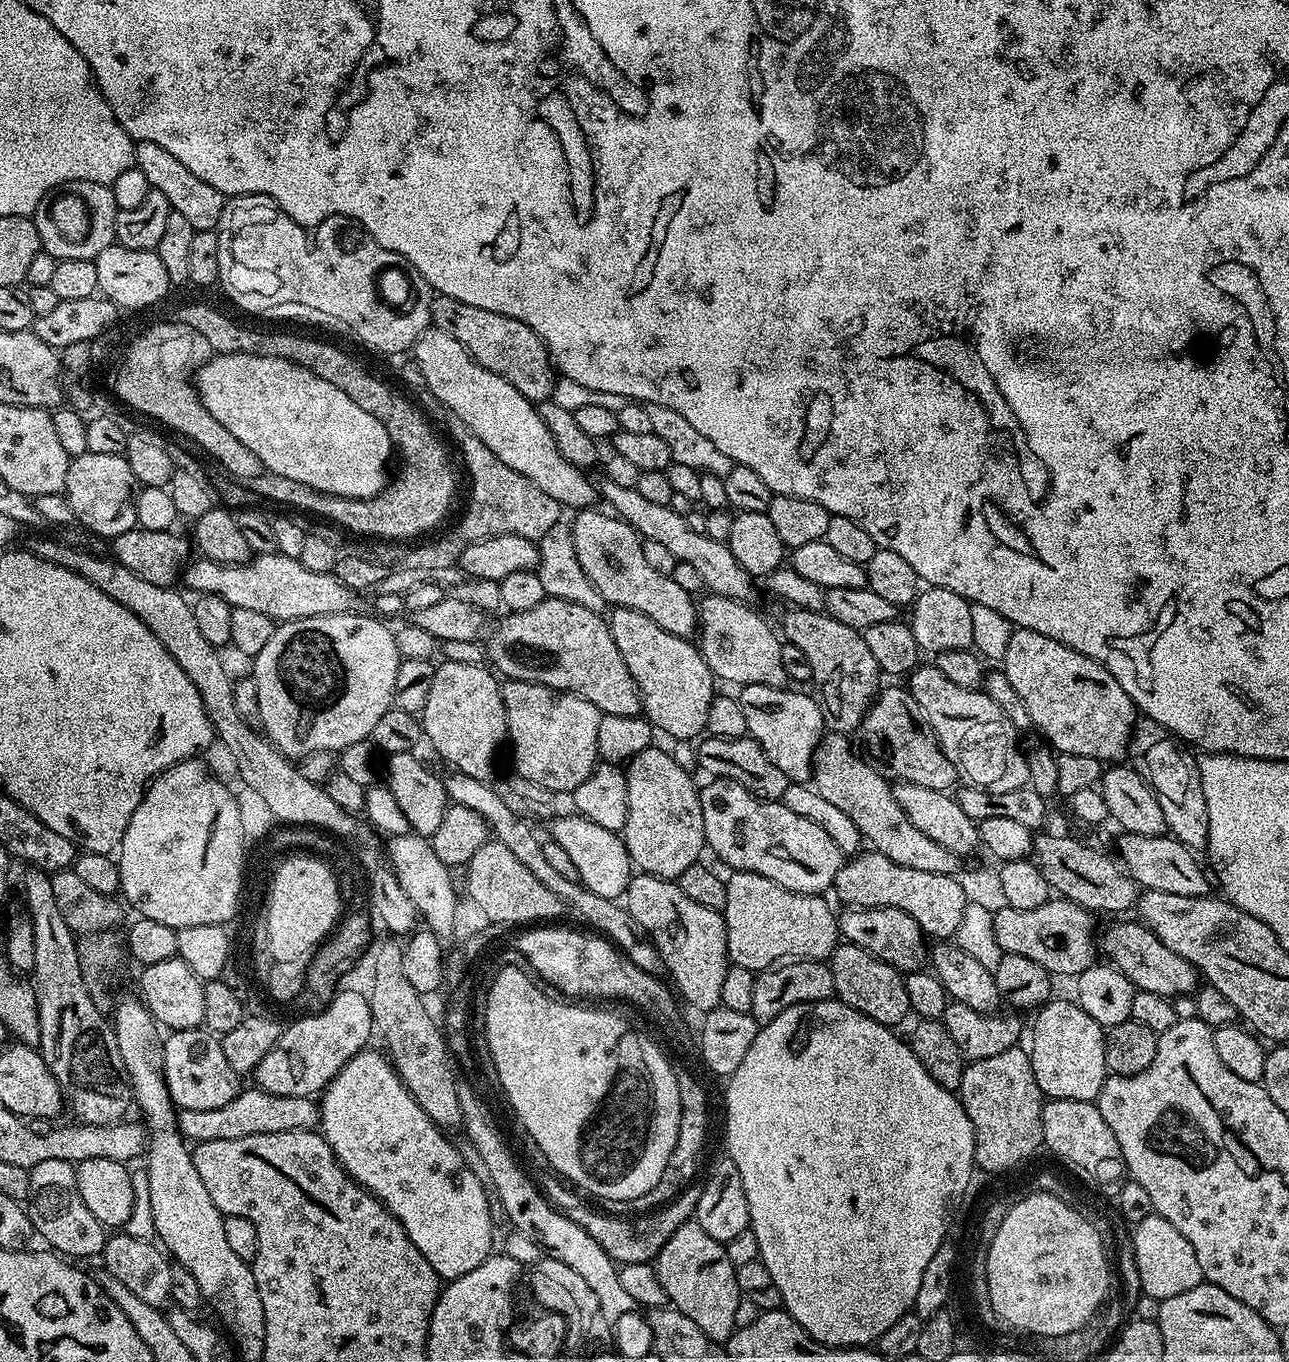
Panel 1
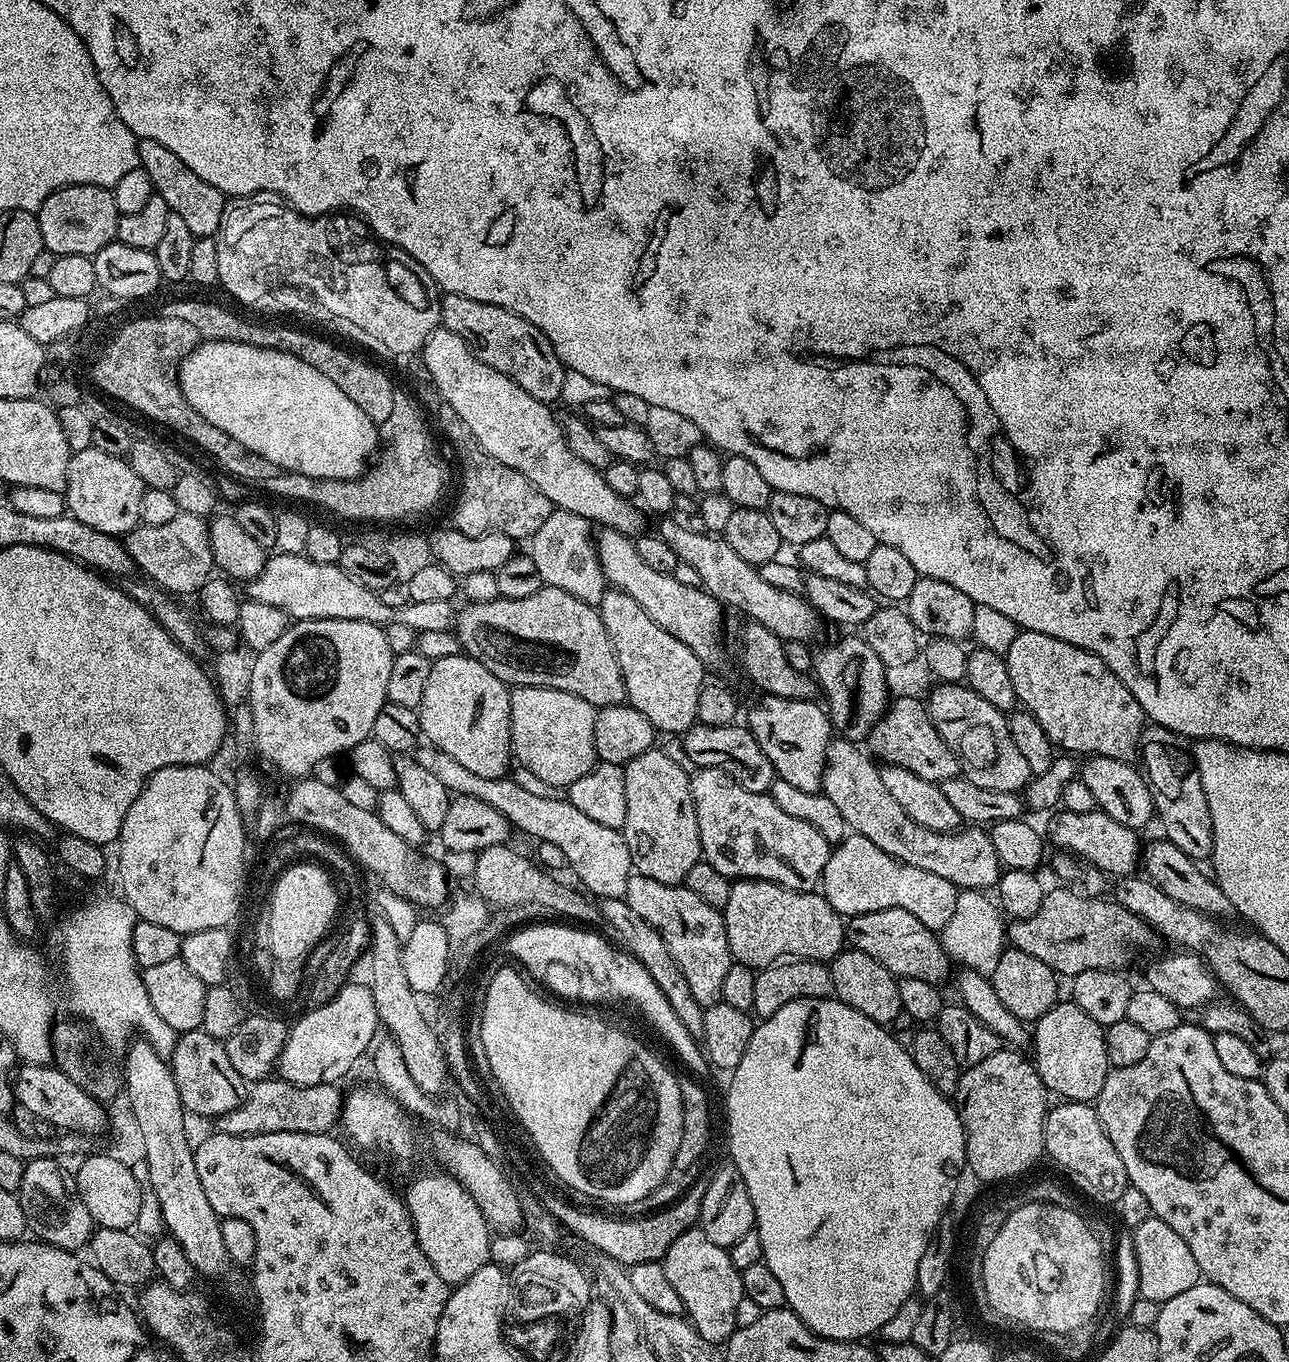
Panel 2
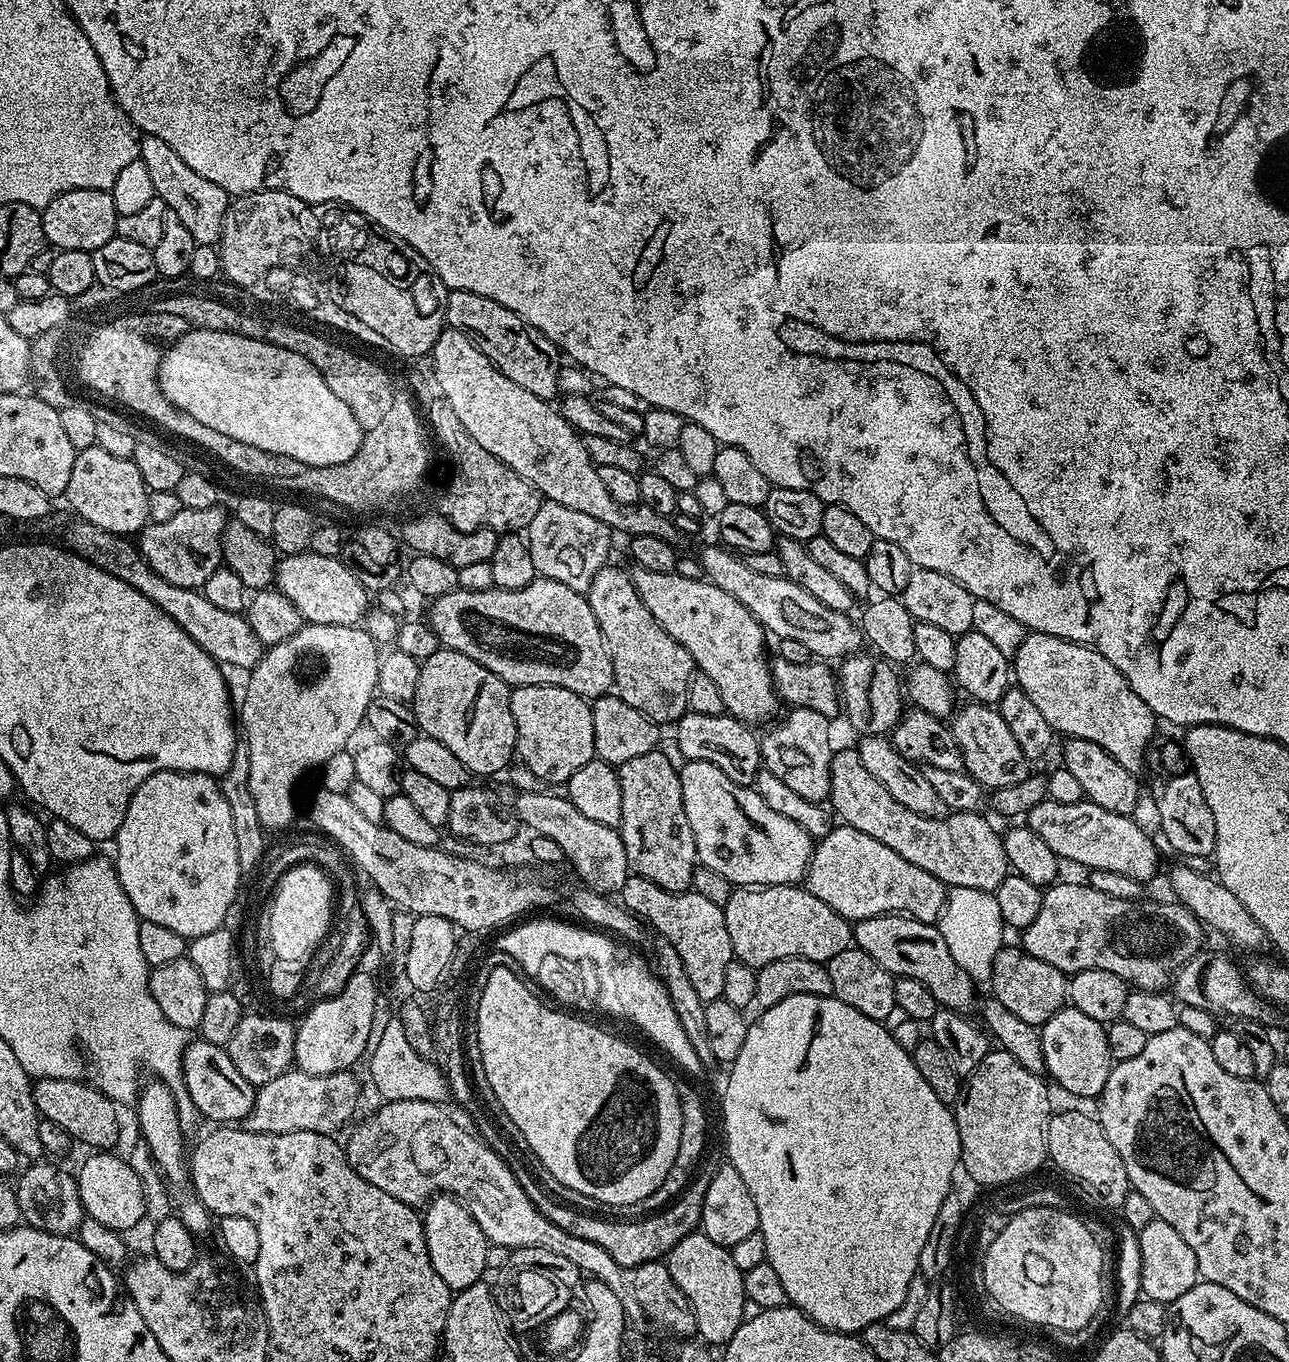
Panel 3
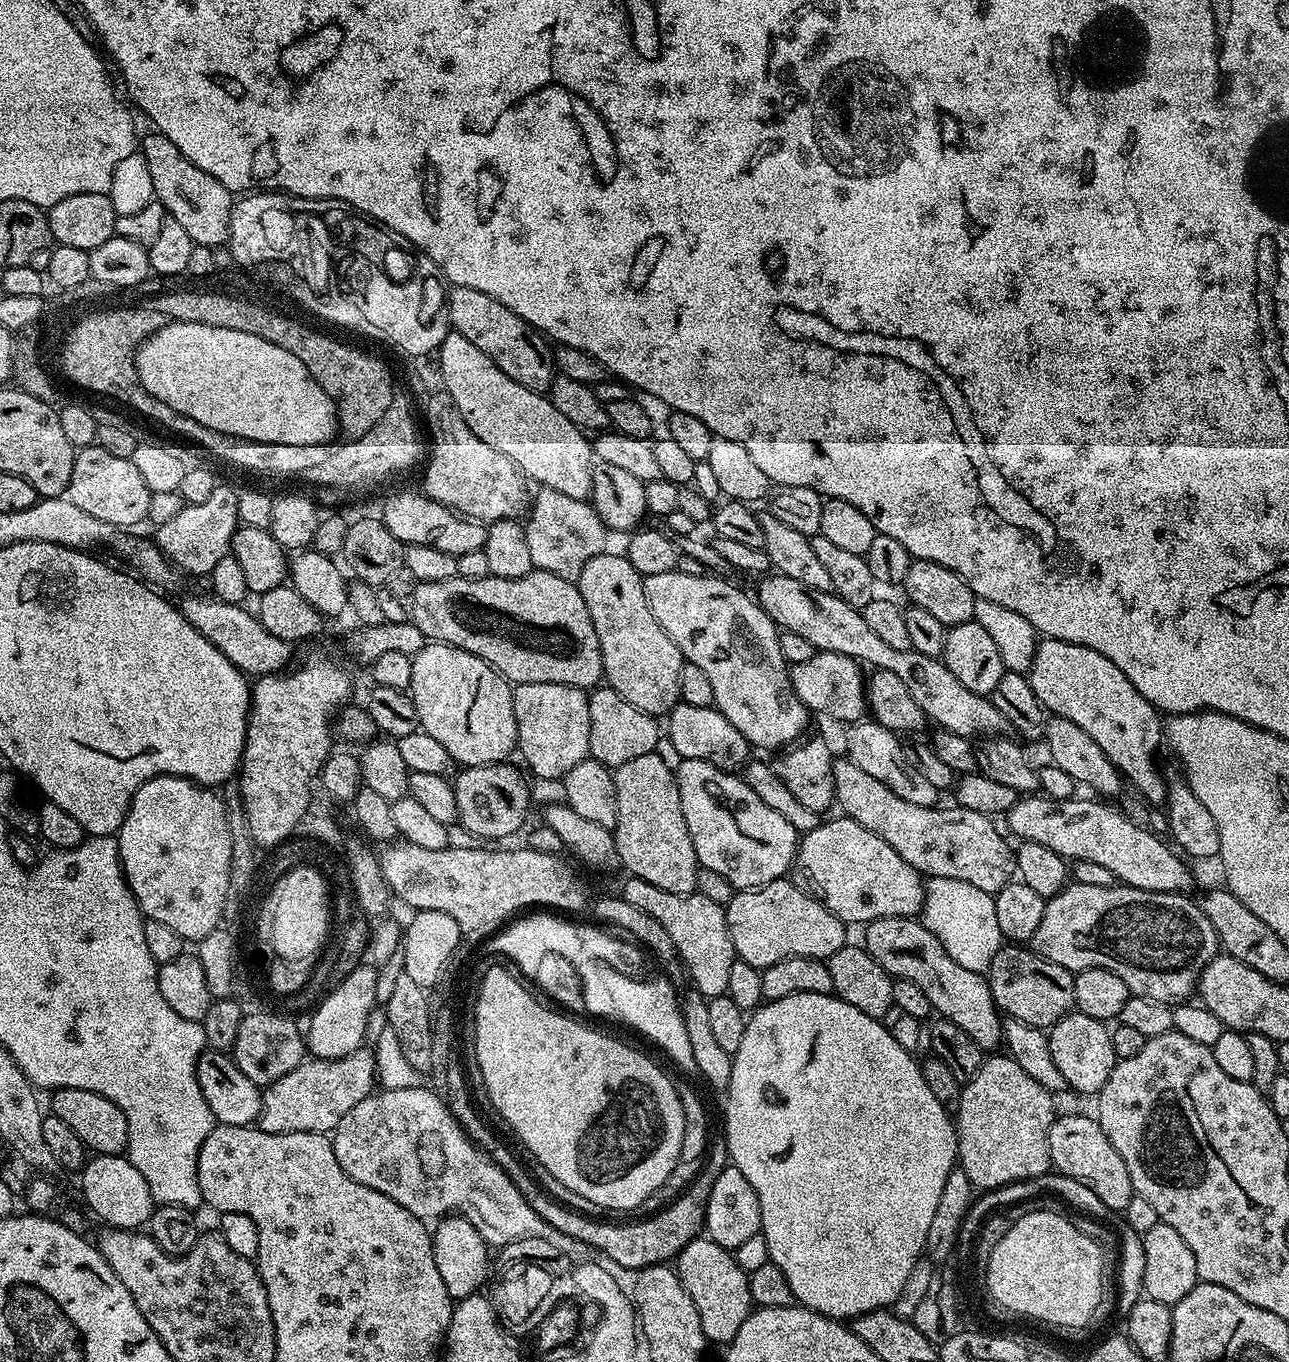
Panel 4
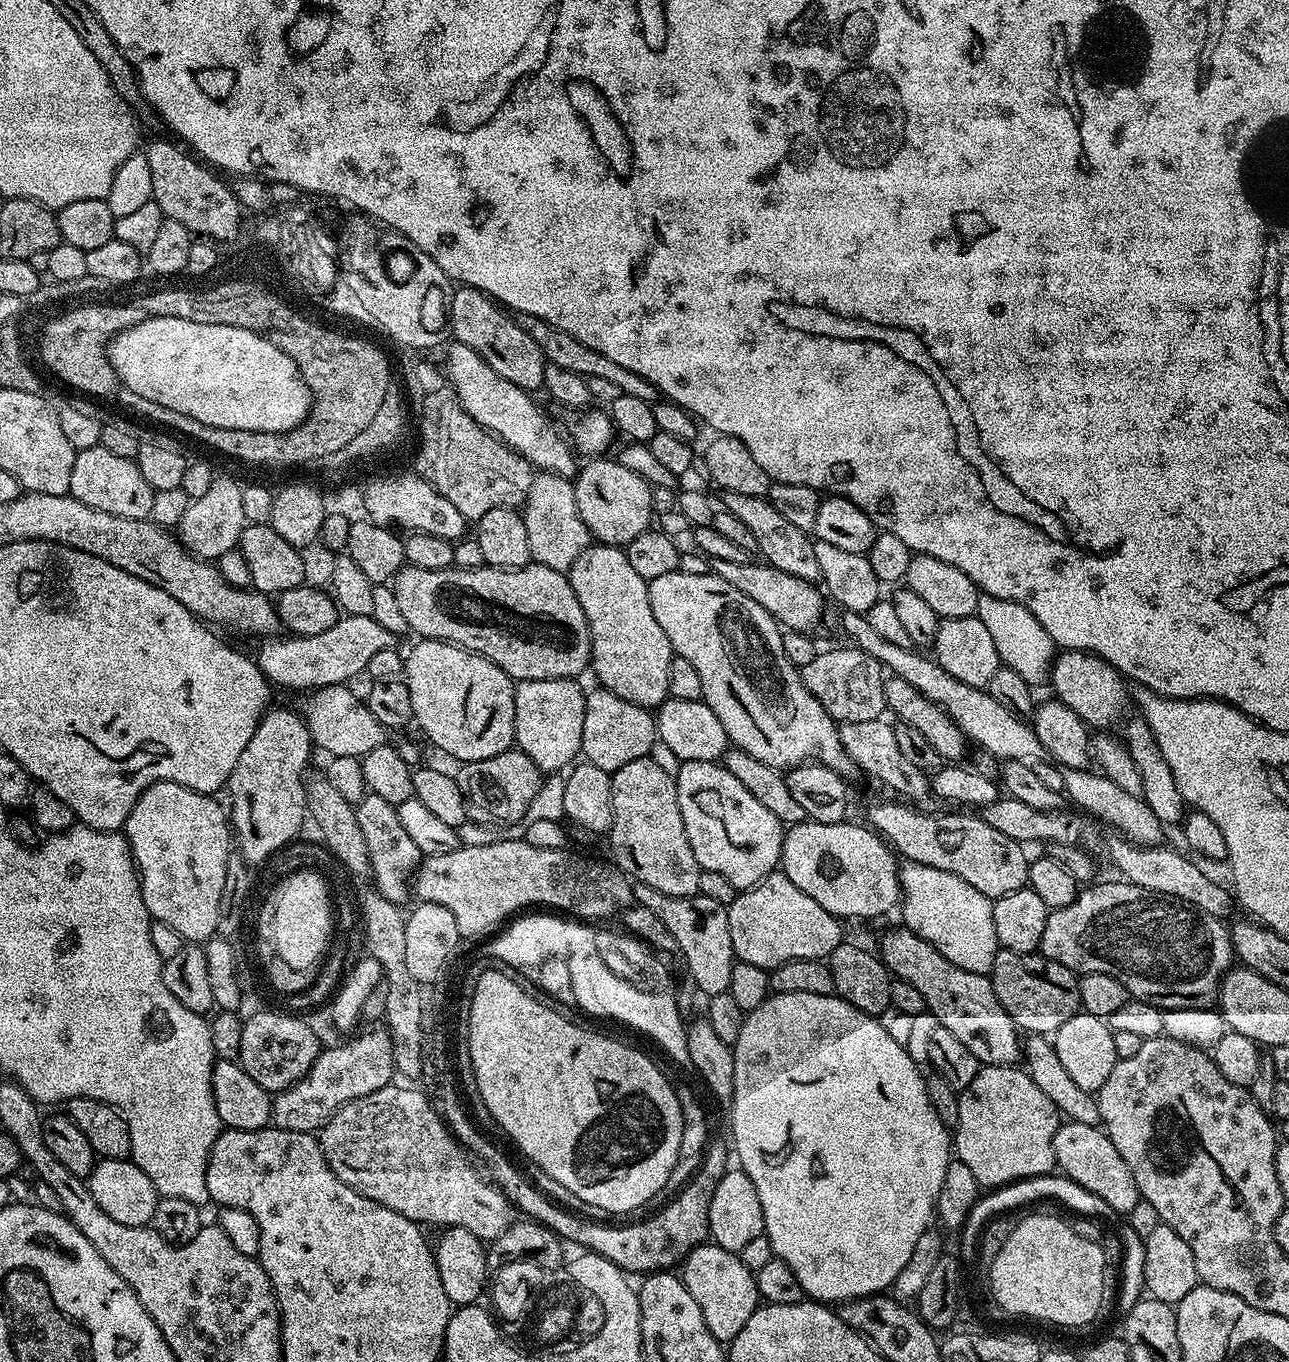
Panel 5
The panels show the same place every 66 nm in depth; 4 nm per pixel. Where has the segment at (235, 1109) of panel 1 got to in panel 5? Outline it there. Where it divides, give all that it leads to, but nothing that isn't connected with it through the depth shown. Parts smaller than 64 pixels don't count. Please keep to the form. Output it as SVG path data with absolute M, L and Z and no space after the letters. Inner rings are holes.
M384 1028L362 1034L336 1050L323 1049L303 1078L273 1097L271 1121L280 1129L315 1133L343 1105L389 1087L395 1074L395 1039L392 1034Z

